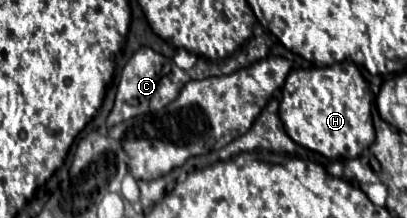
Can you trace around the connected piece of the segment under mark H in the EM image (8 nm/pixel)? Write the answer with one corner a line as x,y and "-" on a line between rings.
347,61
329,67
312,66
295,69
287,75
279,117
287,135
295,143
329,159
355,159
375,141
371,121
372,103
373,93
355,63

